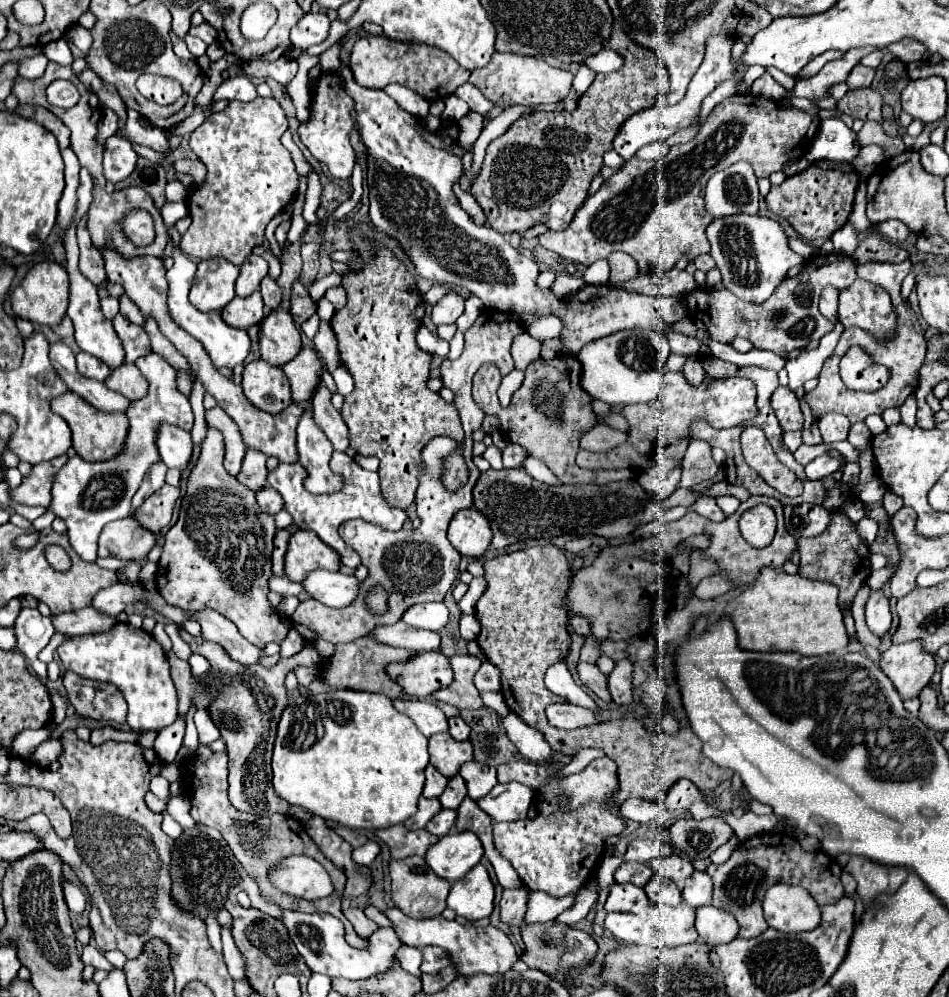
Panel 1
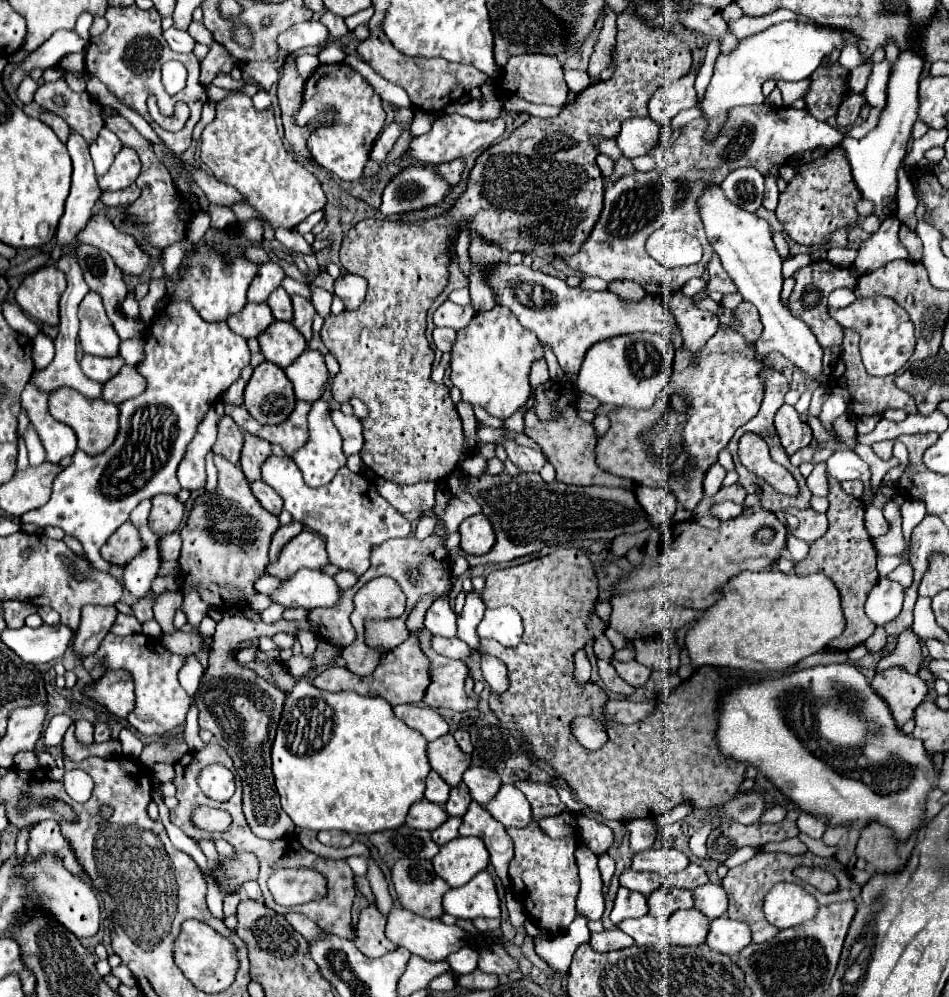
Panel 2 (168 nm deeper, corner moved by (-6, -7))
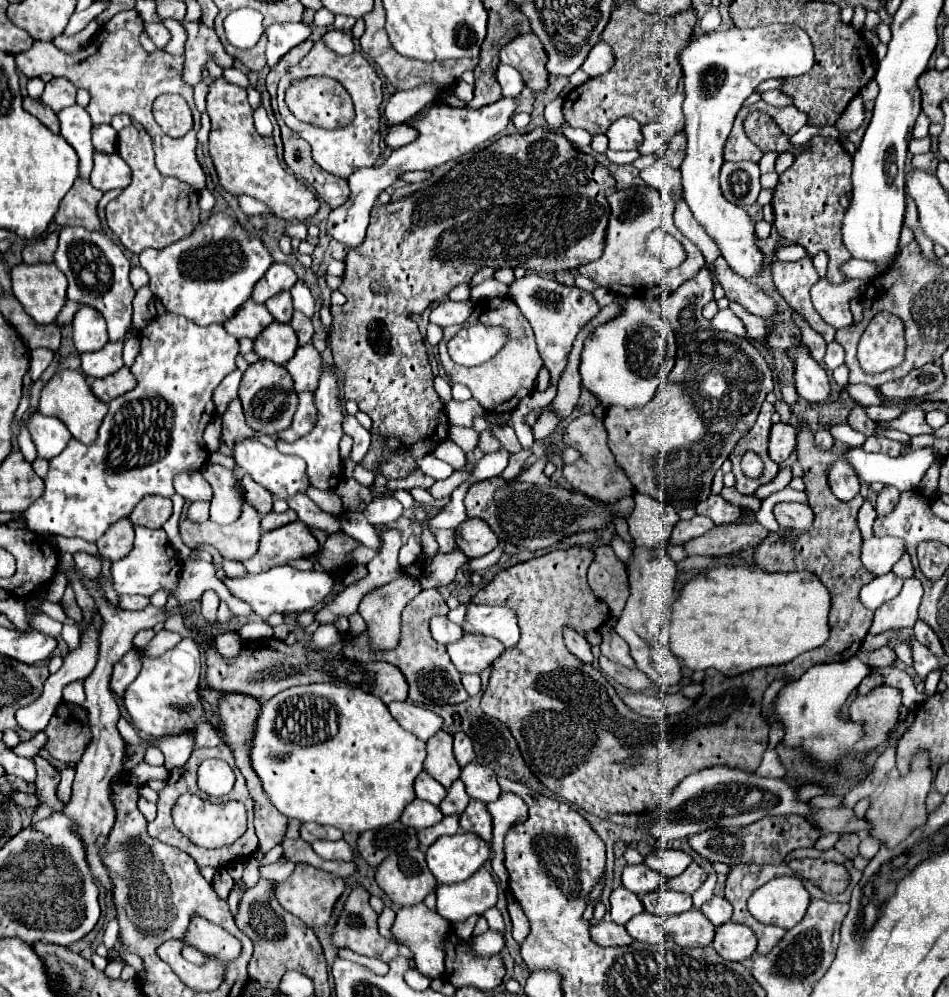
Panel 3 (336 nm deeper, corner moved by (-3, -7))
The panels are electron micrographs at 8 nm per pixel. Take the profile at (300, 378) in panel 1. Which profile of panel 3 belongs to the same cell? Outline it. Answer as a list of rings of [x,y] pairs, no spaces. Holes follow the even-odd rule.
[[[306,344],[296,350],[294,358],[286,364],[286,370],[290,372],[298,394],[314,392],[322,376],[322,358],[312,344]]]

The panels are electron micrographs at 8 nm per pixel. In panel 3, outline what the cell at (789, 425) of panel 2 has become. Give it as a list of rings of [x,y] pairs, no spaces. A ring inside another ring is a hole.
[[[784,422],[774,424],[770,430],[770,446],[768,446],[772,460],[776,460],[778,464],[786,462],[796,448],[796,438],[798,438],[798,430],[794,426]]]

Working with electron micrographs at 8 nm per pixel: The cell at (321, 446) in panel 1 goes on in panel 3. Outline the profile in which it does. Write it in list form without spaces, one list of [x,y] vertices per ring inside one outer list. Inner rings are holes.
[[[324,372],[322,378],[320,378],[320,384],[318,388],[314,390],[314,406],[318,410],[318,420],[316,420],[316,426],[314,430],[296,440],[294,444],[288,444],[288,442],[282,442],[278,440],[278,450],[282,454],[290,454],[290,456],[300,456],[306,460],[306,474],[310,478],[310,484],[318,490],[328,490],[330,488],[330,478],[334,472],[342,470],[342,462],[340,462],[340,456],[338,456],[338,444],[342,440],[342,428],[340,428],[340,420],[344,418],[344,408],[342,408],[342,402],[340,402],[340,396],[338,396],[338,376],[334,372]]]

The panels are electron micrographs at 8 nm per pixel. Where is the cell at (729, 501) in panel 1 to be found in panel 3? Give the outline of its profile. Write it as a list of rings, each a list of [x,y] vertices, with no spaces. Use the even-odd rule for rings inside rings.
[[[710,494],[708,500],[700,502],[696,506],[696,512],[700,516],[708,516],[710,520],[714,520],[714,524],[730,524],[730,522],[738,522],[742,510],[728,504],[720,494]]]

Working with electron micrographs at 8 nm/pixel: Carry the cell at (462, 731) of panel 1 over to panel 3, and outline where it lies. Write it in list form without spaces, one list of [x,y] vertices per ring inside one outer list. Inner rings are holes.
[[[458,732],[454,734],[454,756],[460,766],[466,766],[468,762],[474,760],[474,750],[472,750],[472,740],[464,734]]]

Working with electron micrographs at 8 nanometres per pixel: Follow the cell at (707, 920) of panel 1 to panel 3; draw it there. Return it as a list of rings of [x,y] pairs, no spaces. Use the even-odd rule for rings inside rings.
[[[726,922],[716,928],[712,946],[722,958],[742,962],[752,956],[752,950],[756,950],[756,936],[744,924]]]

